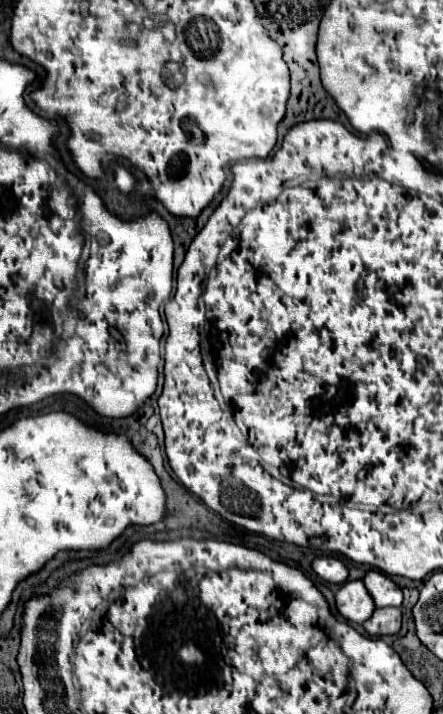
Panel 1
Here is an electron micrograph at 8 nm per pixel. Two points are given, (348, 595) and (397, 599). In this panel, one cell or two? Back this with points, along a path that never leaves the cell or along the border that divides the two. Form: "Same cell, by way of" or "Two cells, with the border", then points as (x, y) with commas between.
Two cells, with the border (363, 579), (363, 582), (365, 583), (365, 586), (367, 587), (369, 594), (371, 594), (373, 600), (375, 601), (376, 608)

